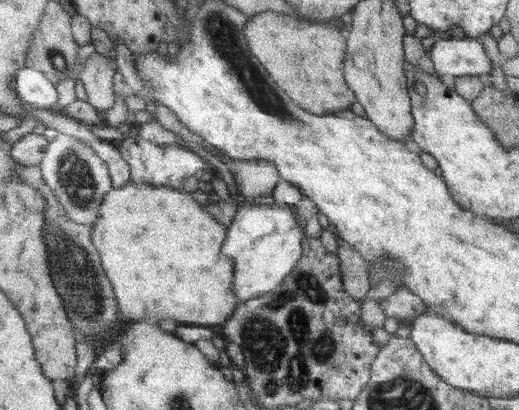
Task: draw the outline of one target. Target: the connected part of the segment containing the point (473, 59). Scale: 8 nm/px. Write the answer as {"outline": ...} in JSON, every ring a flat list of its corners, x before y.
{"outline":[[435,38,428,53,433,73,438,75,478,75,484,78,492,71,490,59,486,56,479,39]]}

